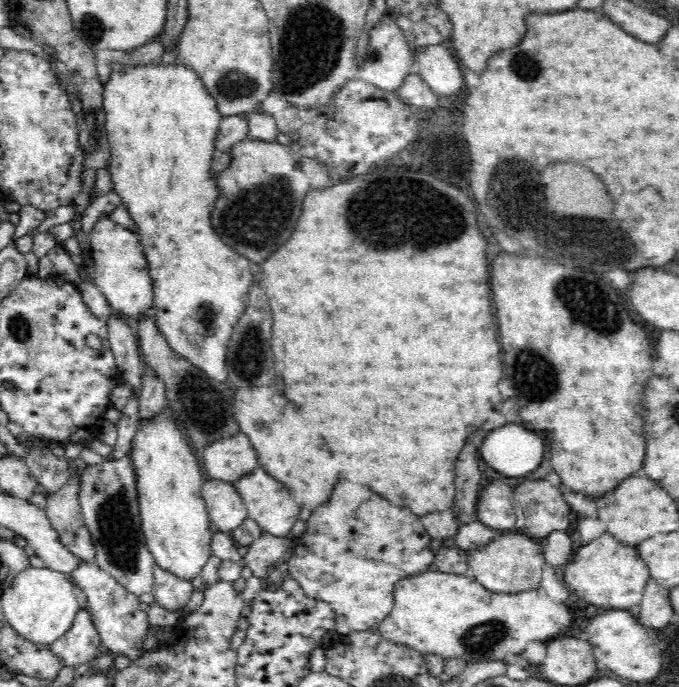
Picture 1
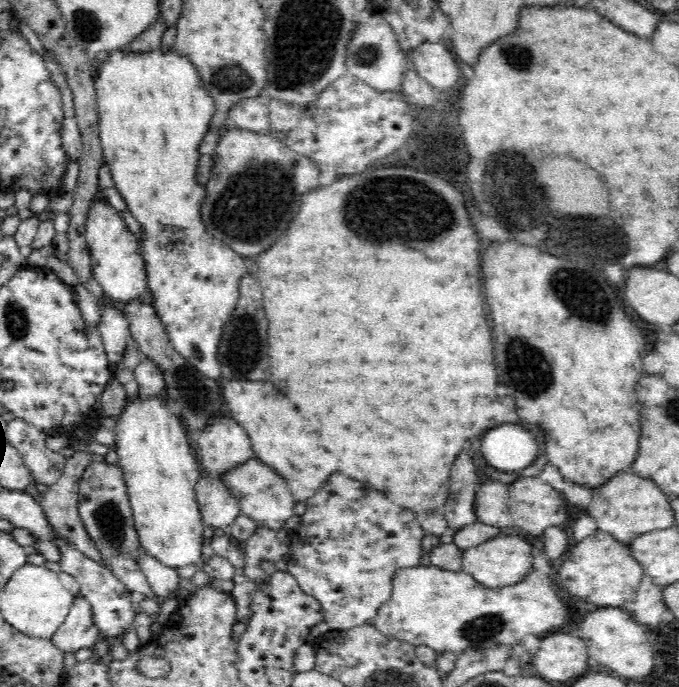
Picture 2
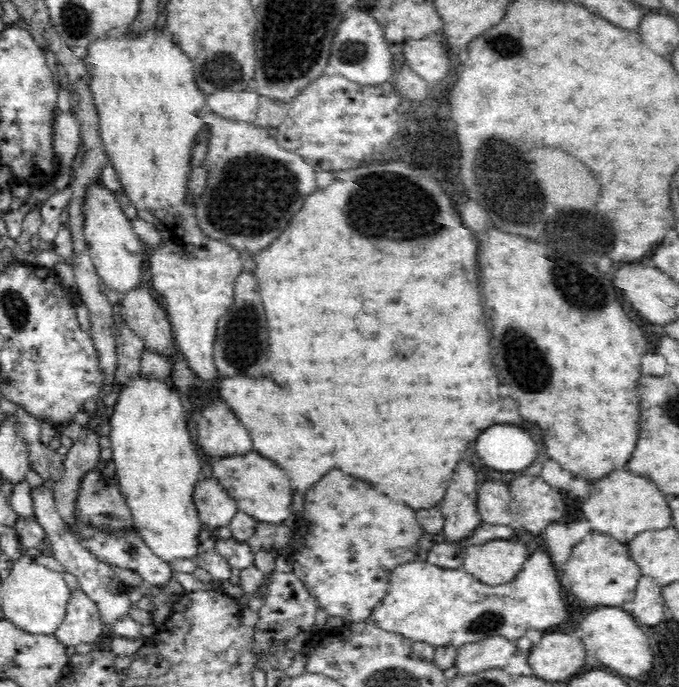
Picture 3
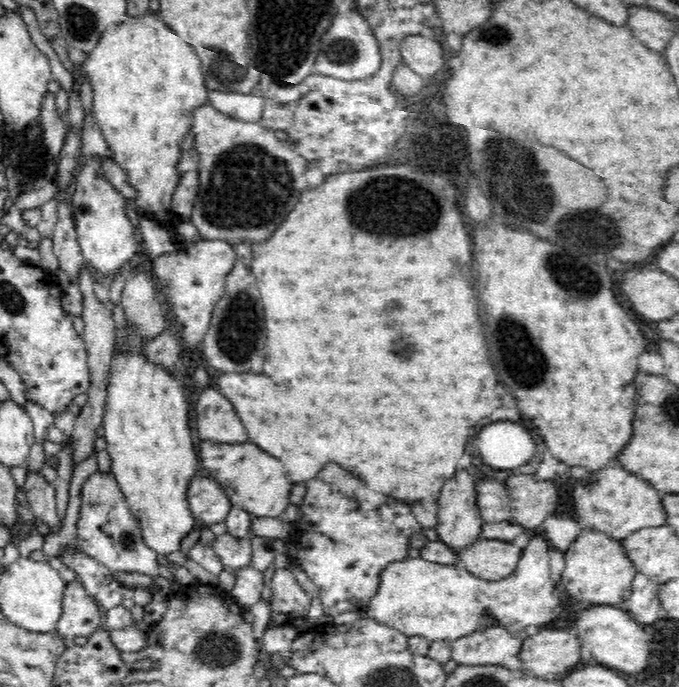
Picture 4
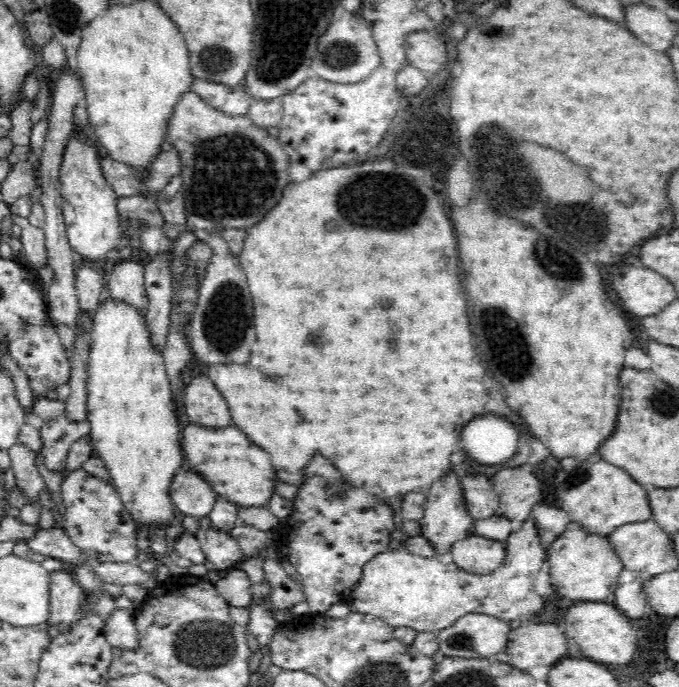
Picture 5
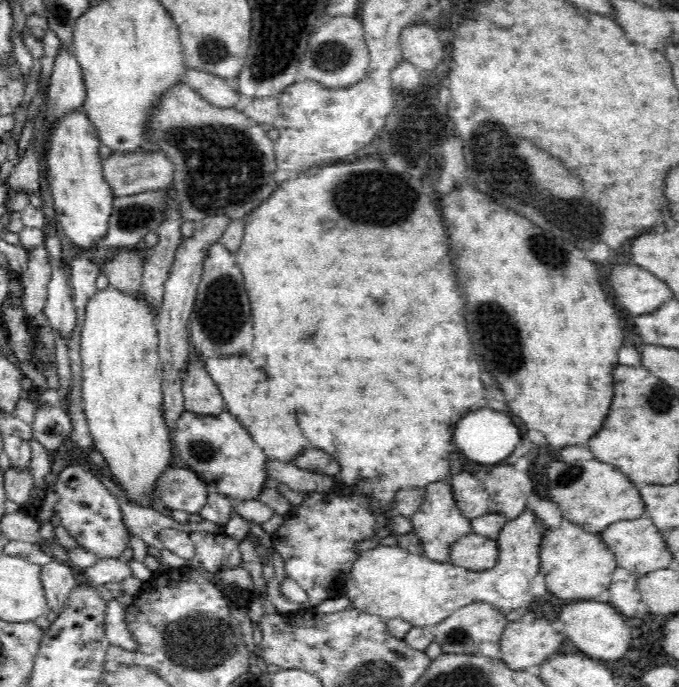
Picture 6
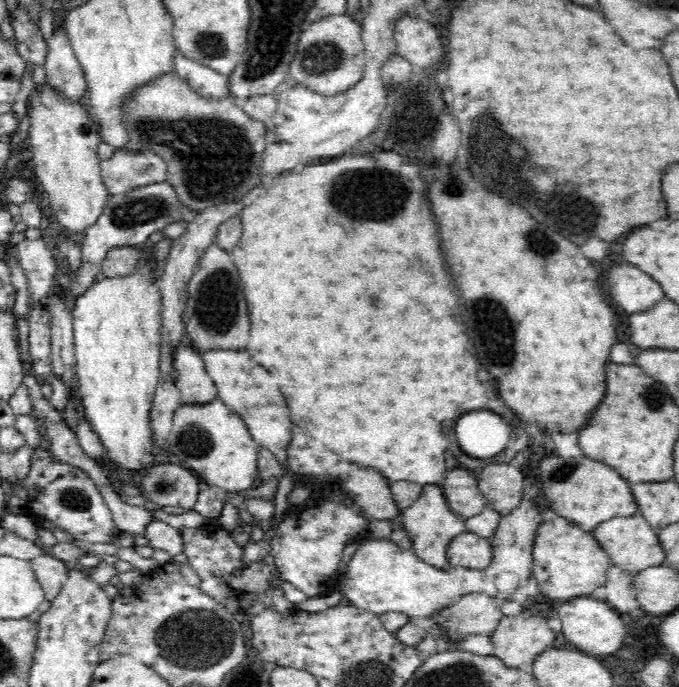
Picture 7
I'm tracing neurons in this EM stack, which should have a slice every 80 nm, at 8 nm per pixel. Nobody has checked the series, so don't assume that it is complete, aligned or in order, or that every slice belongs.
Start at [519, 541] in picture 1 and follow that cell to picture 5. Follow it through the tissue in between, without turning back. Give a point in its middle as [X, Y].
[478, 555]

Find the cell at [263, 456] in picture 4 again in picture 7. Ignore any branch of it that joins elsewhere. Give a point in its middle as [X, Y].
[213, 441]

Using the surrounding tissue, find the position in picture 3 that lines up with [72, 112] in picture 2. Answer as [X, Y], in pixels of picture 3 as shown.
[77, 114]

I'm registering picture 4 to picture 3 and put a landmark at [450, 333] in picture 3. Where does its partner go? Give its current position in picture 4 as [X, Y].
[452, 334]

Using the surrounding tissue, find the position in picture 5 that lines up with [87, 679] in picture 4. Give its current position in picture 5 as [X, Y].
[80, 676]

